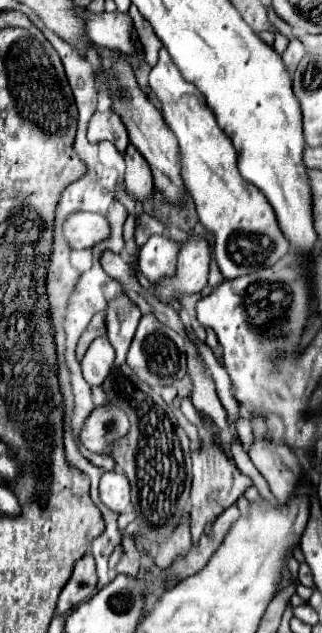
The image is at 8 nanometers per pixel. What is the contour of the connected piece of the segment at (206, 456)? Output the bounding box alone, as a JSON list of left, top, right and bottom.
[179,398,251,546]

